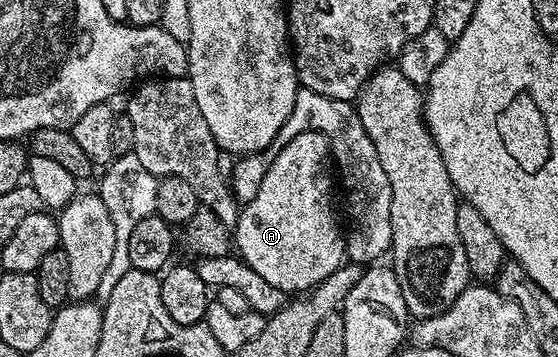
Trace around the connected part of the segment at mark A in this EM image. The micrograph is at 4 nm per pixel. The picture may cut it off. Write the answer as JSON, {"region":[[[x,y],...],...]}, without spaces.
{"region":[[[308,129],[302,135],[294,135],[294,139],[290,139],[290,143],[286,143],[278,151],[278,155],[270,163],[270,167],[266,171],[266,175],[262,175],[262,183],[258,187],[258,195],[254,195],[252,201],[247,202],[239,210],[239,217],[234,228],[234,245],[238,248],[239,256],[244,258],[244,262],[250,267],[254,267],[254,271],[258,271],[258,275],[262,275],[262,279],[266,279],[266,283],[270,283],[274,287],[278,287],[286,295],[296,295],[301,291],[311,290],[320,284],[321,281],[327,279],[335,269],[340,268],[346,261],[346,237],[342,232],[342,225],[336,222],[336,209],[332,206],[332,181],[334,185],[334,177],[328,174],[328,165],[330,169],[330,150],[328,148],[328,140],[326,135],[322,135],[318,131]]]}

